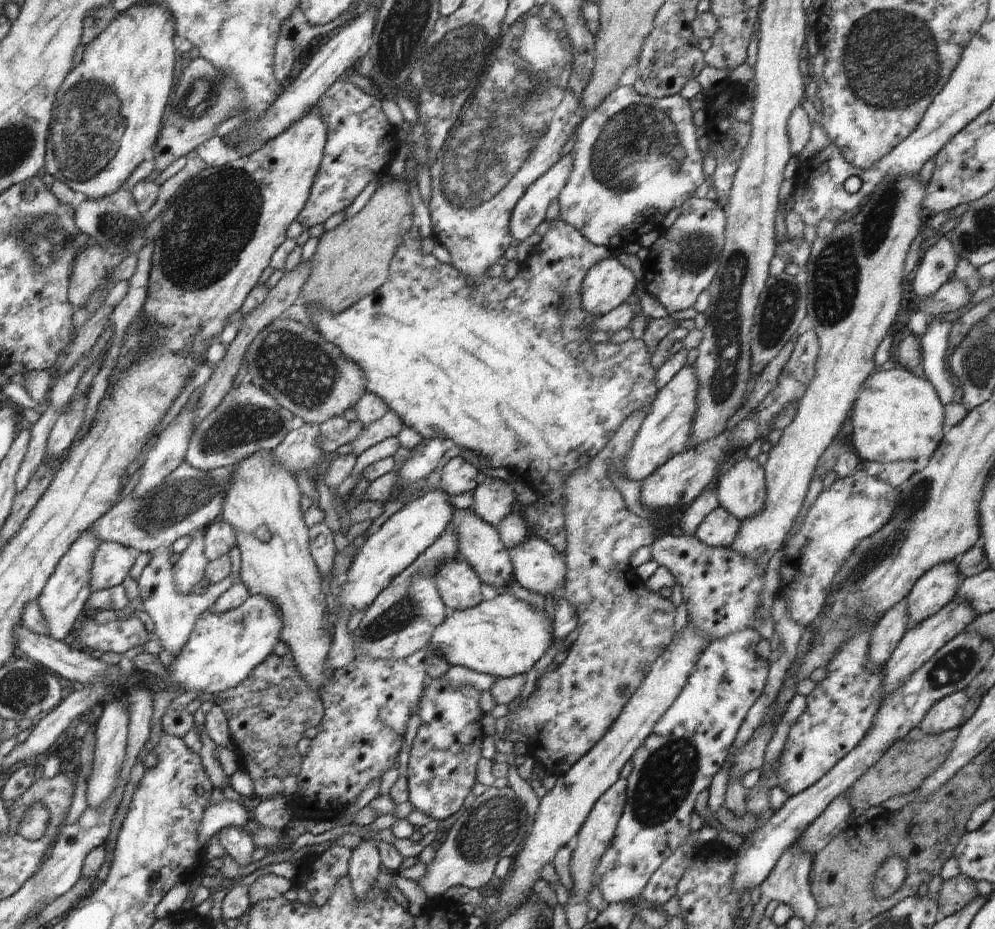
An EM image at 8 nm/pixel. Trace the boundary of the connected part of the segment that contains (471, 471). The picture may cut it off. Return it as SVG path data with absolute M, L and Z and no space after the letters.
M460 456L449 460L441 472L440 489L451 495L474 491L481 478L476 466Z

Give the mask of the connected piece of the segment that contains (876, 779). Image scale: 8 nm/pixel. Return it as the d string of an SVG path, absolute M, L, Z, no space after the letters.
M919 727L913 728L904 738L890 745L882 758L851 786L848 794L852 808L857 813L863 812L871 806L882 806L892 796L908 794L919 788L921 782L948 758L958 733L958 727L937 735L926 734Z

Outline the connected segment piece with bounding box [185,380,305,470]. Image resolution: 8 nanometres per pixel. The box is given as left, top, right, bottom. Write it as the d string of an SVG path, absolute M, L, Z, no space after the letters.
M245 380L238 387L230 389L222 402L201 420L191 434L185 460L194 468L204 470L227 467L228 465L236 466L254 453L273 451L290 431L300 428L304 423L300 417L293 415L288 409L282 408L269 392Z

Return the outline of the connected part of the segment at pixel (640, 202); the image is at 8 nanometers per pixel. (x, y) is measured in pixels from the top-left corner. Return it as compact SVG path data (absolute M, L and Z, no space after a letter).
M634 87L614 88L614 90L598 104L597 108L591 113L586 114L584 120L577 126L576 131L576 143L570 153L573 158L573 169L570 173L570 178L567 180L565 187L561 190L558 202L560 206L560 216L564 222L570 224L571 227L576 228L588 242L595 245L602 245L610 250L623 249L632 242L639 242L640 236L651 230L662 230L662 220L672 210L682 206L688 198L694 196L696 188L703 182L709 182L709 178L706 178L702 173L702 165L705 157L702 155L698 148L696 135L696 126L692 120L693 112L690 109L690 103L688 99L682 98L679 94L670 95L661 99L655 99L646 95L638 94Z

